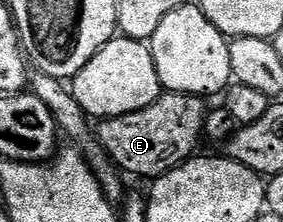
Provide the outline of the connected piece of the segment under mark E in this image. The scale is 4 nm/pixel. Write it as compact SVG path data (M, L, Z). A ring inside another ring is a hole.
M160 93L149 108L102 119L97 126L99 147L124 175L136 174L146 180L159 178L198 151L195 149L199 146L199 138L204 137L203 122L209 109L208 103L203 102L206 101L198 94Z

